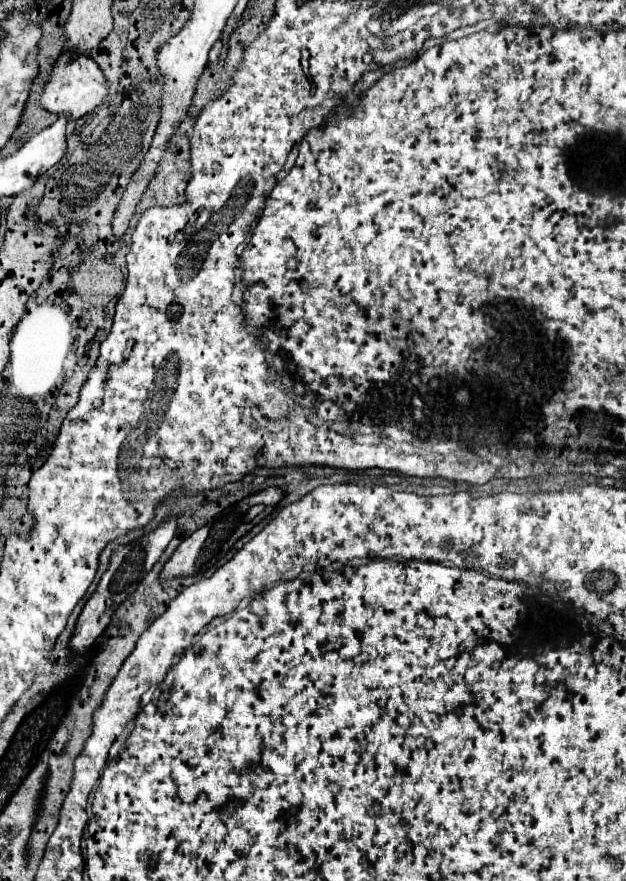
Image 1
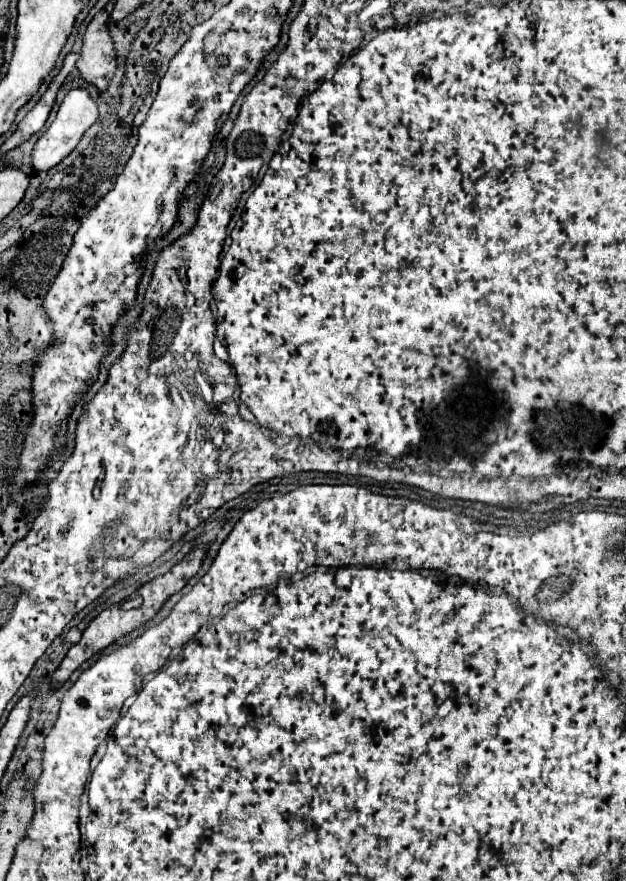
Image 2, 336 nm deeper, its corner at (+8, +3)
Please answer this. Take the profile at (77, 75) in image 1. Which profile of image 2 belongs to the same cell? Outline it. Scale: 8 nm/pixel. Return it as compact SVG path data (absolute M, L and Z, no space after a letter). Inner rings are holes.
M110 1L90 21L86 35L84 35L82 55L76 63L82 79L96 85L98 91L106 91L116 71L116 49L114 49L114 41L108 31L112 9L114 9L114 1Z

